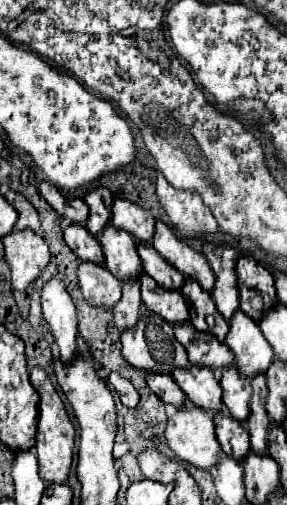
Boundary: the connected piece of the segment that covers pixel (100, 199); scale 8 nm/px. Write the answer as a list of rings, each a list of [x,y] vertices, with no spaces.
[[[95,188],[91,192],[87,192],[83,196],[85,204],[89,206],[89,218],[85,222],[87,230],[91,234],[97,236],[97,232],[103,230],[103,226],[109,222],[111,218],[111,204],[113,204],[113,196],[109,192],[109,188]]]

